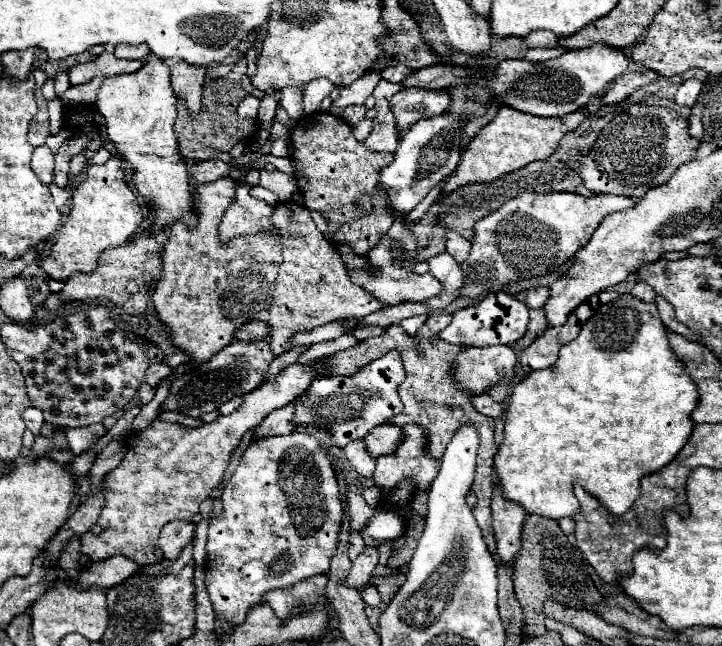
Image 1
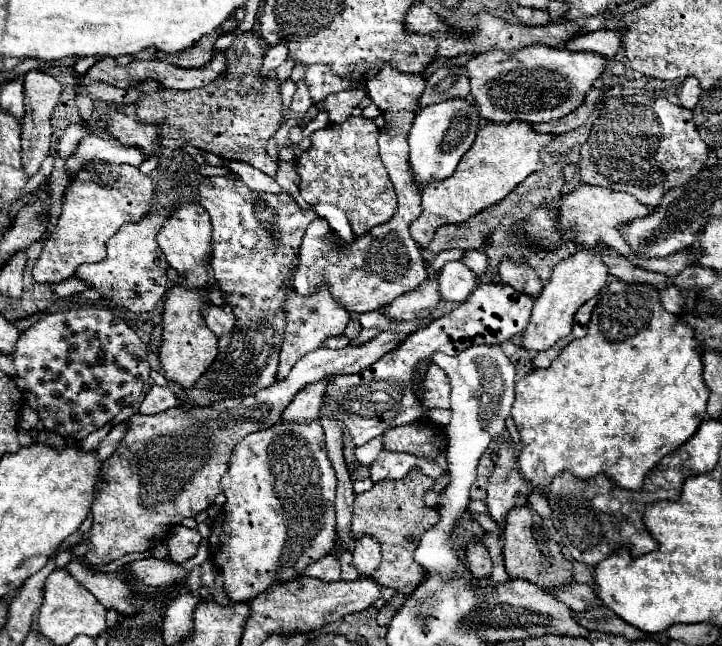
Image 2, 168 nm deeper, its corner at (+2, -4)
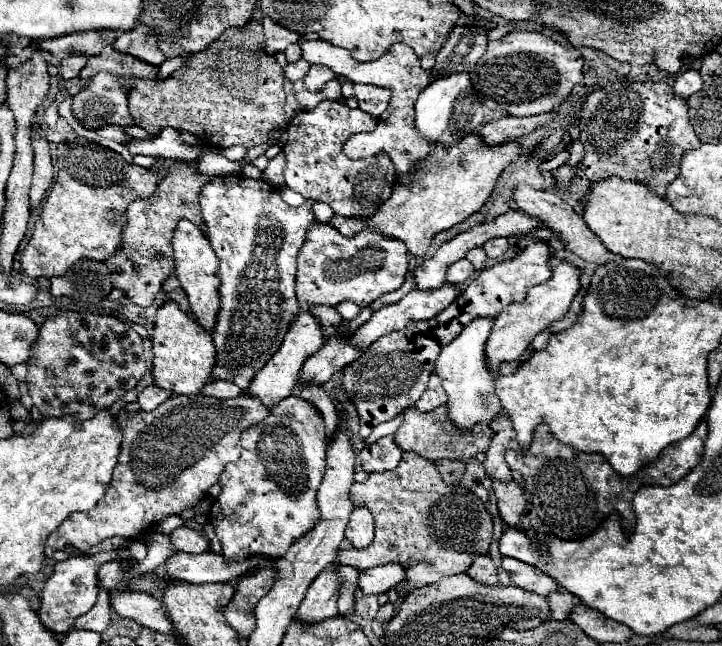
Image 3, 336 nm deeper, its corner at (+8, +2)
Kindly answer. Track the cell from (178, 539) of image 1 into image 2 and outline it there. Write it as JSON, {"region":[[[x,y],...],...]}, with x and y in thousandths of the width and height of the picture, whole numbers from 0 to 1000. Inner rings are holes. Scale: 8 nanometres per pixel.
{"region":[[[244,814],[238,820],[238,827],[230,833],[230,845],[233,845],[233,867],[235,870],[255,870],[260,864],[266,864],[274,851],[274,842],[277,842],[277,827],[274,820],[263,820],[263,817],[255,817],[255,814]]]}

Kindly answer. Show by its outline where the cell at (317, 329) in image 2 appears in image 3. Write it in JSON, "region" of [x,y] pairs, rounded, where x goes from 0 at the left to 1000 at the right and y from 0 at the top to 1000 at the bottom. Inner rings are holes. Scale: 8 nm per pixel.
{"region":[[[418,480],[416,489],[410,492],[410,498],[402,505],[388,542],[349,585],[349,594],[343,598],[343,610],[357,616],[371,635],[377,628],[382,628],[391,616],[396,616],[407,607],[407,598],[413,591],[413,579],[416,579],[421,557],[427,551],[432,551],[438,542],[443,542],[443,533],[449,533],[449,514],[443,508],[443,498],[427,480]]]}

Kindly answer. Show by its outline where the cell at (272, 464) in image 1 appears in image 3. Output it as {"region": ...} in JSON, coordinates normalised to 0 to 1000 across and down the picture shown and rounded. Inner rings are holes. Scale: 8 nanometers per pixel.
{"region":[[[399,613],[388,619],[371,647],[346,659],[335,669],[335,706],[327,718],[316,718],[305,737],[307,762],[294,777],[288,793],[288,808],[296,811],[299,830],[307,842],[307,858],[313,864],[343,864],[352,858],[385,864],[399,851],[399,845],[421,830],[440,808],[438,759],[449,737],[452,721],[452,663],[443,638],[416,613]]]}

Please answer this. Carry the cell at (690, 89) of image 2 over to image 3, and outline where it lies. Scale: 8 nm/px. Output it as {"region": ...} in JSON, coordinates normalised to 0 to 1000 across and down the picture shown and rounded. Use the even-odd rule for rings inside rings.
{"region":[[[950,105],[936,118],[936,127],[934,127],[931,136],[934,136],[934,146],[939,152],[950,155],[953,149],[958,149],[961,142],[967,142],[972,136],[972,118],[961,105]]]}

